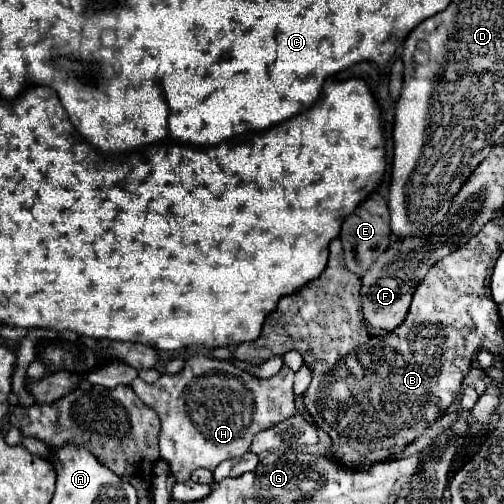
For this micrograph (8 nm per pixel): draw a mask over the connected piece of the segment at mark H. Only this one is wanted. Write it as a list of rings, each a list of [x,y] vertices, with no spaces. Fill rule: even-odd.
[[[196,354],[186,360],[178,374],[162,374],[154,384],[136,378],[132,388],[162,418],[160,456],[170,464],[172,476],[182,482],[196,468],[214,470],[224,460],[246,454],[254,434],[290,418],[296,412],[292,382],[294,372],[288,366],[282,366],[276,376],[262,380],[240,370],[230,360]],[[192,418],[200,418],[200,426]]]

